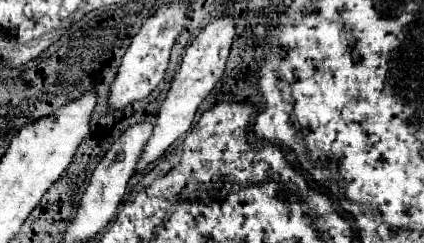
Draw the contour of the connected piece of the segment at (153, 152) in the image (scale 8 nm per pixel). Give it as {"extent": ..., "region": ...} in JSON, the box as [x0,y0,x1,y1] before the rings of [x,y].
{"extent":[134,16,236,174],"region":[[[224,16],[224,18],[214,20],[206,28],[202,28],[198,38],[190,44],[190,48],[186,50],[186,54],[182,58],[182,64],[180,64],[174,80],[172,80],[172,86],[170,86],[170,90],[166,94],[166,100],[162,102],[162,106],[160,106],[160,110],[156,114],[156,124],[154,124],[152,136],[146,142],[146,146],[142,148],[142,156],[140,156],[140,160],[138,160],[136,168],[134,168],[134,174],[146,170],[148,164],[152,164],[160,156],[164,156],[166,150],[180,136],[184,136],[190,130],[198,106],[212,92],[212,88],[216,86],[216,82],[220,80],[220,76],[224,72],[224,64],[226,64],[226,58],[228,58],[232,40],[234,40],[234,32],[236,32],[234,20],[230,16]]]}

